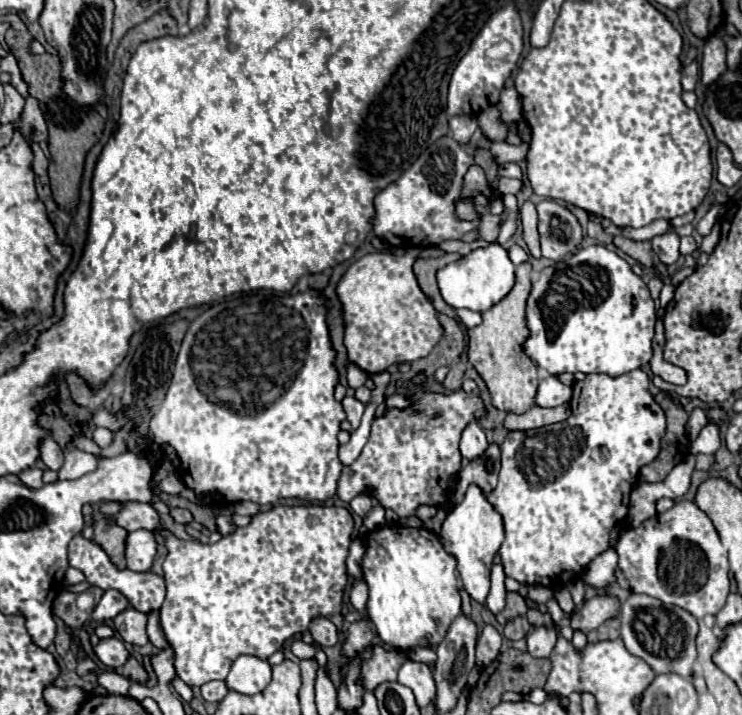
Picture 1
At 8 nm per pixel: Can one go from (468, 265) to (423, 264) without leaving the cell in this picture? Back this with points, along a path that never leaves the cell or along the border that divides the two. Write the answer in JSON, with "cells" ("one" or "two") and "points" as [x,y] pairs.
{"cells":"two","points":[[457,311],[452,306],[447,305],[447,302],[439,293],[437,273],[438,270],[452,262],[457,262],[461,257]]}

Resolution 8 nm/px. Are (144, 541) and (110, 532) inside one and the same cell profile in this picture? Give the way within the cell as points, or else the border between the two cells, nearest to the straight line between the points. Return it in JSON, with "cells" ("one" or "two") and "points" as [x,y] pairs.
{"cells":"two","points":[[127,567],[125,549],[126,538],[129,533]]}

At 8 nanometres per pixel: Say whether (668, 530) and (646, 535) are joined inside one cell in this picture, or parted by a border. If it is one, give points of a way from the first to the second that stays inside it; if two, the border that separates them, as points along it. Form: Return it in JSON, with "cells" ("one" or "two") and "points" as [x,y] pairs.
{"cells":"one","points":[[657,535]]}

